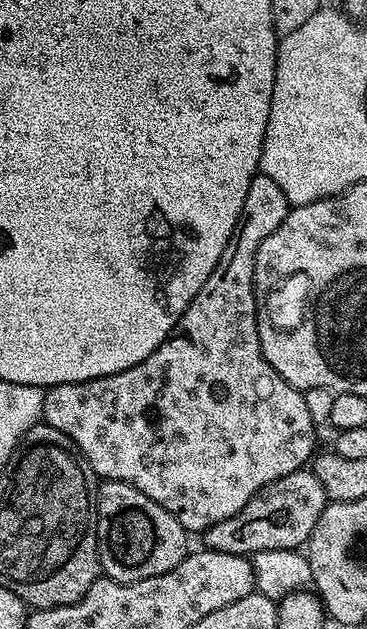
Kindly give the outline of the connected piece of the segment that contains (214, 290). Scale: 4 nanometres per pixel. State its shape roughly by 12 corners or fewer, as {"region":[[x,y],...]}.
{"region":[[250,180],[165,342],[44,390],[97,479],[189,532],[317,449],[262,352],[256,257],[286,220]]}

